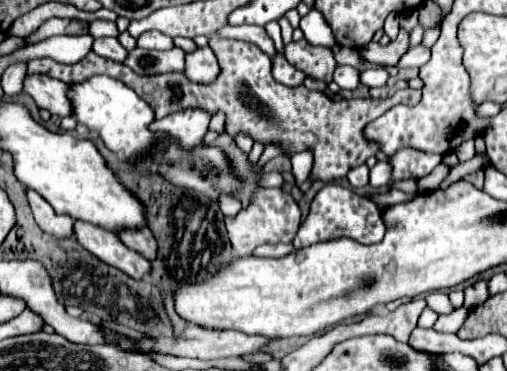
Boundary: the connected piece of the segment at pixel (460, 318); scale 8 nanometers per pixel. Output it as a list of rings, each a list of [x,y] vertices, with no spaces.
[[[463,306],[455,309],[454,312],[448,315],[439,315],[437,321],[435,322],[433,328],[435,331],[441,333],[453,333],[456,334],[465,322],[469,309]]]

